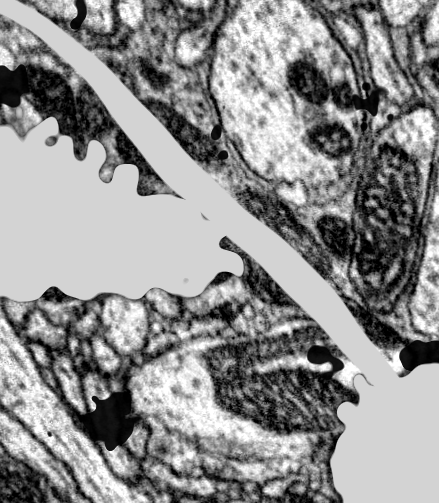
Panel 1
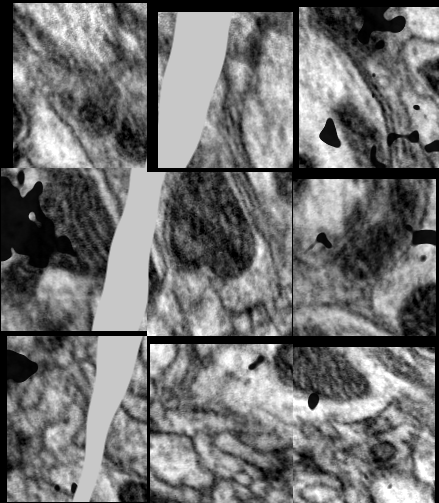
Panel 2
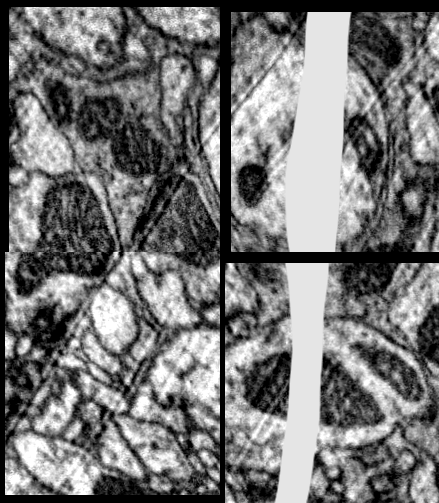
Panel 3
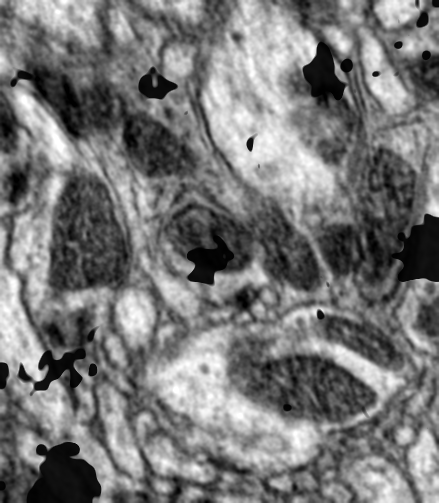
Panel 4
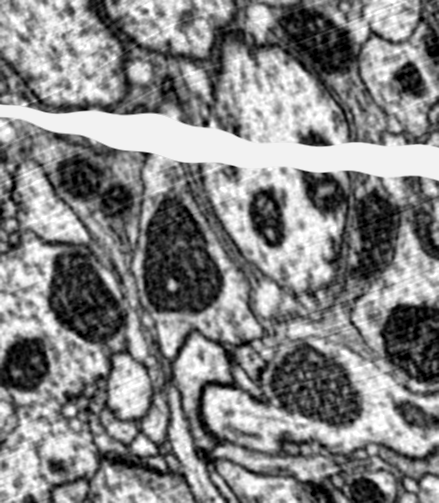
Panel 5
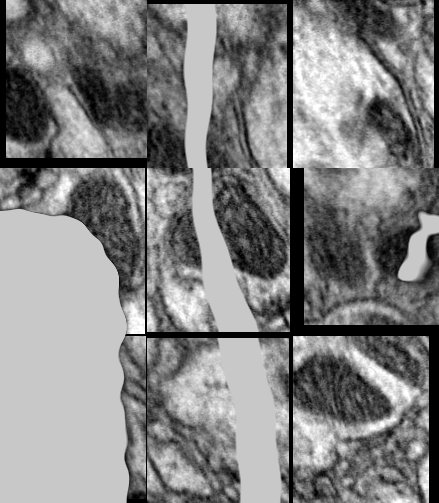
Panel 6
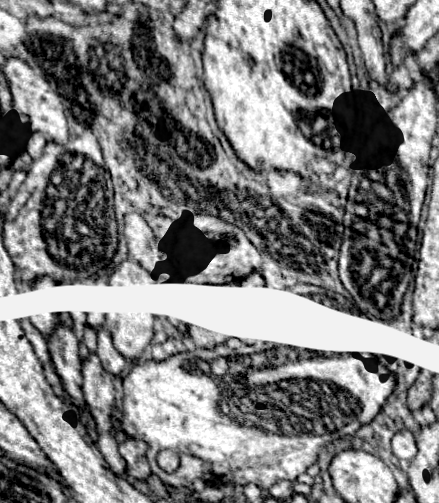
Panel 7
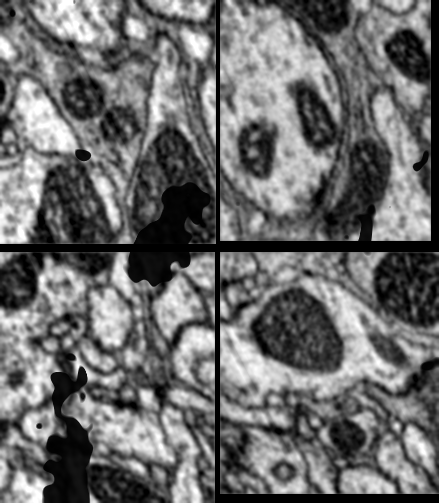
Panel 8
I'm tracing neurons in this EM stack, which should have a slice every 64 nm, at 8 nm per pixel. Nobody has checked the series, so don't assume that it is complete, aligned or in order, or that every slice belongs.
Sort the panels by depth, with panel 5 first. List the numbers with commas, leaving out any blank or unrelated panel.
5, 8, 2, 3, 6, 4, 1, 7

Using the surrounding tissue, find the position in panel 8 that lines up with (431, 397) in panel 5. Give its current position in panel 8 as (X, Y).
(419, 341)

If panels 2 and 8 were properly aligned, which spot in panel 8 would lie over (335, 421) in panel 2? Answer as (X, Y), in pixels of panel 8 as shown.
(305, 397)

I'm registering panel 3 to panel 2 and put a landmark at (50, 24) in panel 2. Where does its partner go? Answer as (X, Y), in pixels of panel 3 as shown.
(44, 26)

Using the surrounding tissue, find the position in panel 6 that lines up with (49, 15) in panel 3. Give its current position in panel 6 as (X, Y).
(84, 11)

